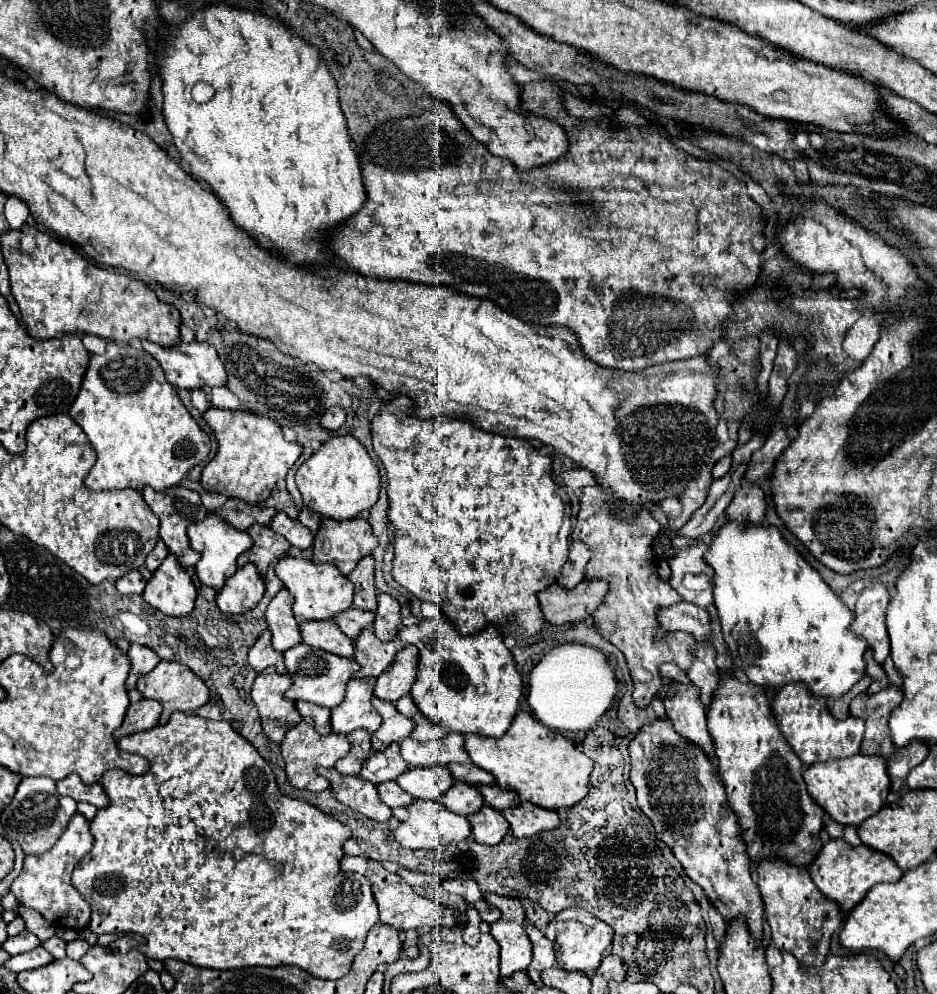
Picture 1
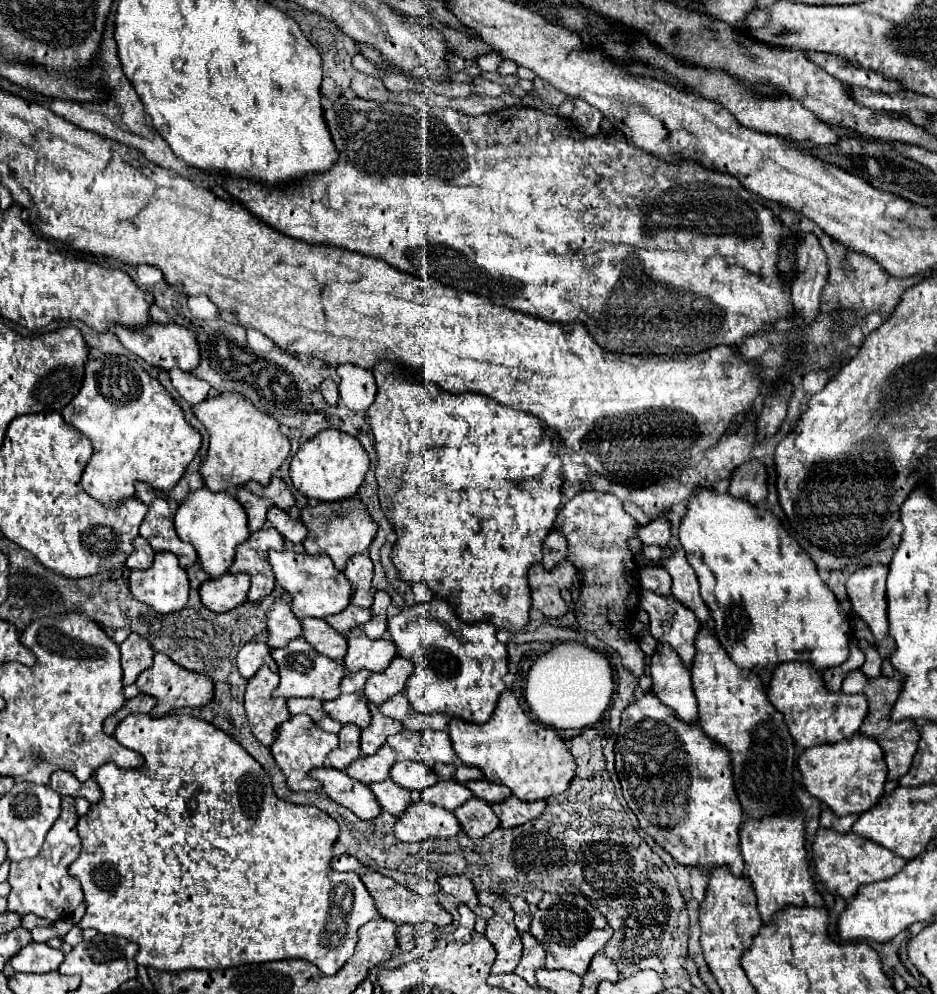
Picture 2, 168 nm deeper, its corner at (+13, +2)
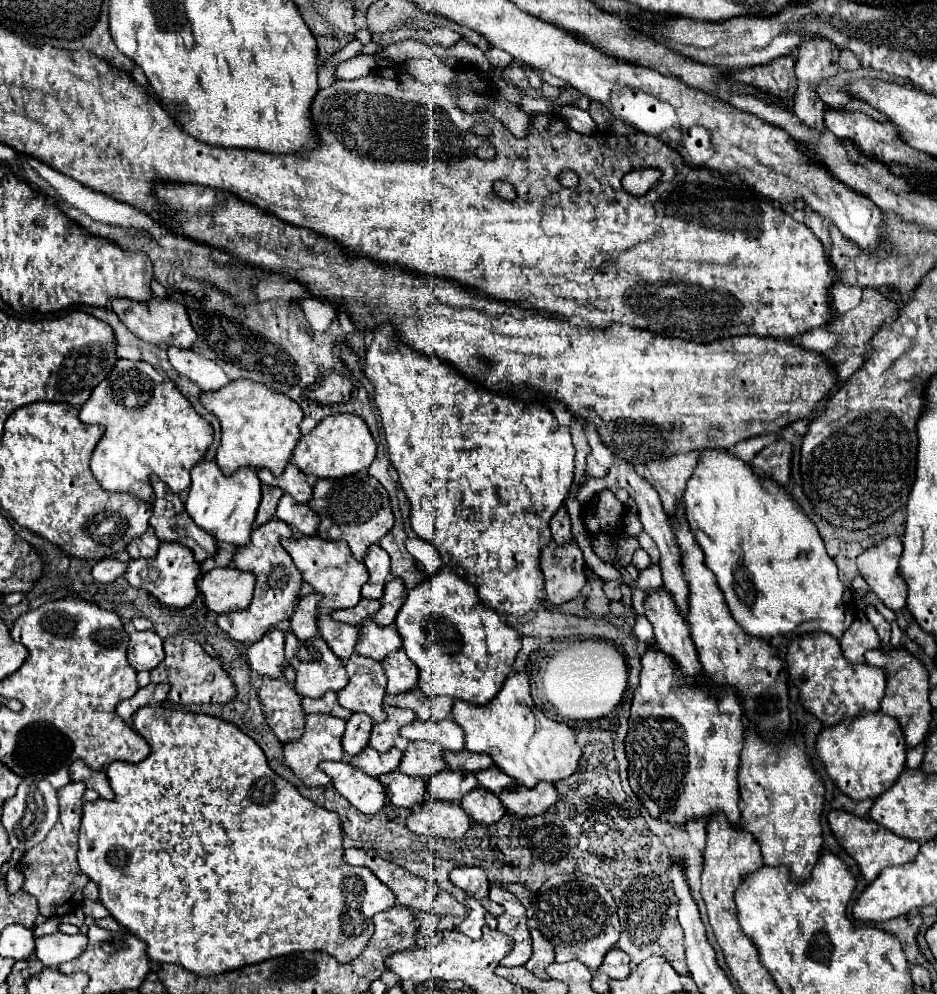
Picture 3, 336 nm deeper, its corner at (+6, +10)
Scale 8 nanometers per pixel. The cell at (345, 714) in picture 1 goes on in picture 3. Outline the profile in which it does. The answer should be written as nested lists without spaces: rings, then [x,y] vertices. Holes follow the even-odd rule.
[[[353,654],[345,668],[349,674],[349,684],[337,692],[339,704],[351,712],[365,712],[375,722],[383,722],[387,714],[383,710],[385,672],[381,662]]]

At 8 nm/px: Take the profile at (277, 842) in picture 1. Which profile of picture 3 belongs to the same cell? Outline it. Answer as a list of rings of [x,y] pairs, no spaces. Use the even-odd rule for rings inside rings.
[[[143,706],[137,710],[133,726],[149,742],[151,754],[137,764],[115,761],[107,766],[107,776],[115,792],[115,798],[97,800],[97,802],[83,806],[77,858],[79,858],[81,870],[89,876],[89,880],[97,884],[99,902],[111,912],[111,916],[121,926],[129,928],[131,934],[147,942],[149,958],[161,964],[163,962],[179,964],[185,970],[199,974],[199,976],[217,976],[217,974],[233,972],[243,966],[257,964],[269,958],[279,958],[279,956],[305,952],[305,950],[323,950],[335,956],[339,962],[355,960],[367,948],[373,936],[373,930],[375,930],[373,916],[377,912],[393,908],[395,894],[387,886],[383,886],[381,880],[369,868],[349,866],[343,860],[343,846],[341,846],[343,830],[341,830],[339,816],[303,798],[293,784],[289,784],[287,780],[283,780],[269,768],[265,754],[255,744],[255,740],[251,740],[237,726],[225,720],[205,716],[205,714],[179,712],[179,710],[167,710],[167,708],[159,710],[153,706]]]

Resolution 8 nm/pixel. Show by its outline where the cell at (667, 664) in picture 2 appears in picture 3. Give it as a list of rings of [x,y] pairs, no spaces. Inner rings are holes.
[[[665,586],[645,592],[645,616],[653,624],[657,646],[681,666],[681,672],[689,676],[697,674],[701,670],[701,664],[689,636],[689,624],[683,616],[679,616],[679,610],[671,600],[671,592],[667,592]]]

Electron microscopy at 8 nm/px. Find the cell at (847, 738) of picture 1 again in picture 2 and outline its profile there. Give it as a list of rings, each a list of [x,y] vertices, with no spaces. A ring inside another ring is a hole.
[[[788,662],[780,664],[770,680],[768,688],[768,700],[780,714],[784,714],[784,722],[788,726],[788,732],[792,734],[796,746],[802,750],[820,746],[820,744],[836,744],[842,740],[852,738],[866,716],[868,702],[864,696],[854,694],[832,694],[824,688],[820,672],[814,672],[812,666],[800,664],[800,662]]]

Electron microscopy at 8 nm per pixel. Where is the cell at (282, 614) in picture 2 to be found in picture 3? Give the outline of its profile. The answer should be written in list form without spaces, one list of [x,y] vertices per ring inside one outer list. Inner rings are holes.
[[[309,594],[303,596],[295,608],[295,614],[291,616],[291,632],[299,636],[299,640],[311,640],[319,636],[319,626],[317,626],[317,604],[321,596],[319,594]]]

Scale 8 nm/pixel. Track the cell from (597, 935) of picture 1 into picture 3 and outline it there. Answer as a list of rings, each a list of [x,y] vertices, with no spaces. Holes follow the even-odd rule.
[[[567,874],[553,876],[543,882],[533,900],[533,920],[537,922],[539,932],[553,944],[555,962],[579,960],[591,972],[595,972],[605,954],[619,940],[619,918],[617,904],[605,884],[595,876],[585,874]]]

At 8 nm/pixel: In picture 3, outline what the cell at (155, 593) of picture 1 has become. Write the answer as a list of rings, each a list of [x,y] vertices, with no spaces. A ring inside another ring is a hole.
[[[171,542],[171,544],[161,544],[159,552],[155,558],[149,560],[129,560],[127,562],[127,570],[123,572],[123,578],[135,586],[135,588],[143,588],[145,592],[149,592],[151,596],[155,596],[159,600],[161,606],[167,608],[187,608],[193,604],[195,596],[197,596],[197,576],[199,576],[199,564],[193,558],[193,552],[179,544],[179,542]]]

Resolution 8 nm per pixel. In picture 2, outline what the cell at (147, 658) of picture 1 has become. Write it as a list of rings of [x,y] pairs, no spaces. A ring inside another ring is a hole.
[[[132,632],[120,644],[120,652],[122,652],[122,670],[124,670],[122,682],[124,682],[124,686],[128,686],[128,684],[134,684],[136,676],[152,664],[154,652],[152,652],[148,640],[136,632]]]

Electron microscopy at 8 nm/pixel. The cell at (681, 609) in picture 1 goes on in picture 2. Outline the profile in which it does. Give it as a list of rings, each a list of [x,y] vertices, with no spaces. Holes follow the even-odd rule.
[[[646,568],[640,570],[640,586],[658,592],[660,596],[670,596],[672,578],[666,568]]]

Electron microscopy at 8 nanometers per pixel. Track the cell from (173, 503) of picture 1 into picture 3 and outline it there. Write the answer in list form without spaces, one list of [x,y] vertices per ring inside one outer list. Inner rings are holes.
[[[151,476],[151,486],[155,500],[149,524],[155,528],[157,538],[161,542],[185,544],[191,548],[197,562],[213,556],[217,552],[217,540],[209,532],[201,532],[201,528],[185,512],[179,496],[173,494],[157,476]]]

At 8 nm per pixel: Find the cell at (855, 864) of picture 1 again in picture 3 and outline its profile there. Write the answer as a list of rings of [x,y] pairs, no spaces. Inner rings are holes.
[[[831,810],[827,818],[829,818],[829,826],[831,826],[837,842],[841,842],[841,846],[847,850],[847,854],[859,864],[867,882],[873,882],[883,868],[907,864],[907,862],[915,860],[915,856],[919,854],[921,844],[917,840],[907,840],[903,836],[897,836],[895,832],[887,830],[885,826],[877,824],[871,818],[861,818],[855,814],[847,814],[843,810]]]

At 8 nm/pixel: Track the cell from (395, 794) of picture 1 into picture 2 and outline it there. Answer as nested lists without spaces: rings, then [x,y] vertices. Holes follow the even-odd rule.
[[[390,778],[384,782],[370,784],[370,790],[374,792],[378,804],[394,816],[402,814],[406,810],[406,806],[410,804],[410,792],[400,788],[398,784],[394,784]]]

